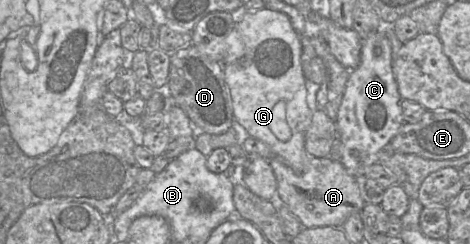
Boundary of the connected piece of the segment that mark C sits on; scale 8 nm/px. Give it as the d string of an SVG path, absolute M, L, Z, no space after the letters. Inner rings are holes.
M382 25L377 31L371 32L362 40L360 63L354 70L349 70L350 76L346 83L342 103L338 110L336 126L342 143L341 164L355 178L364 177L366 168L378 162L378 152L391 142L405 123L401 108L401 96L392 70L392 48Z

